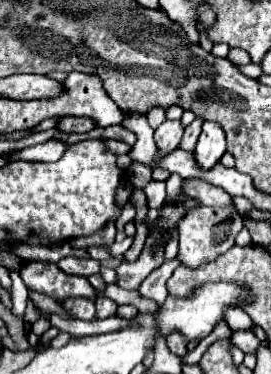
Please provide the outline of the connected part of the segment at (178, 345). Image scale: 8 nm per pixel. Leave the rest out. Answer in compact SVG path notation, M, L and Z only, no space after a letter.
M171 336L171 340L167 340L167 346L171 348L173 354L177 354L181 358L187 354L187 342L181 336Z

